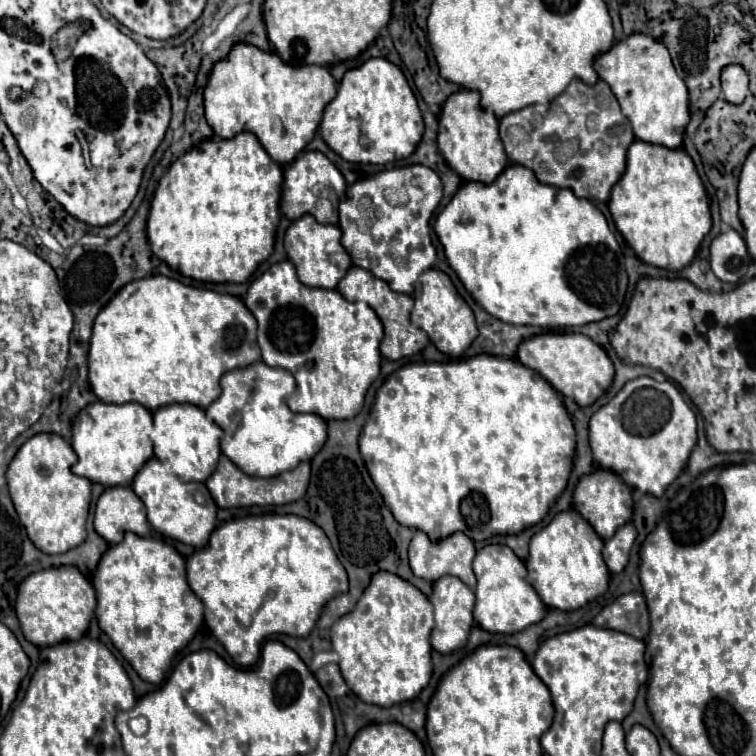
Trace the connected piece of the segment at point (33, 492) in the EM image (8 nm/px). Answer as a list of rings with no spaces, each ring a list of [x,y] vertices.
[[[38,434],[16,452],[8,466],[6,480],[18,518],[24,524],[28,538],[44,554],[62,554],[82,544],[86,538],[92,484],[88,478],[72,474],[70,468],[76,460],[72,446],[68,446],[60,436]]]

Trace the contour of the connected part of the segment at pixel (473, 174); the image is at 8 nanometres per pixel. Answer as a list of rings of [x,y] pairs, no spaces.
[[[460,90],[444,102],[440,114],[438,150],[446,158],[448,166],[468,182],[490,184],[508,166],[498,132],[498,120],[492,110],[480,108],[480,94],[474,90]]]

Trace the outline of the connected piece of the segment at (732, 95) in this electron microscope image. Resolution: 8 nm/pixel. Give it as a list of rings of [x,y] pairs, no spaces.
[[[726,66],[722,72],[722,98],[730,104],[742,104],[750,94],[748,74],[742,66]]]

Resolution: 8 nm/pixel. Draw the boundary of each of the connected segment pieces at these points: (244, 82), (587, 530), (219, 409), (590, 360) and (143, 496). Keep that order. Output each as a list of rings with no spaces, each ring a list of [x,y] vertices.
[[[236,44],[226,60],[214,64],[210,80],[204,88],[204,108],[206,120],[214,134],[220,138],[234,138],[240,132],[252,132],[262,142],[264,150],[278,164],[290,164],[314,138],[318,124],[322,120],[326,104],[336,96],[336,82],[328,68],[324,66],[288,66],[276,54],[262,52],[250,44]]]
[[[576,510],[560,512],[530,540],[530,556],[526,560],[528,582],[546,606],[562,612],[578,610],[608,590],[610,572],[604,564],[602,548],[604,540]]]
[[[262,360],[246,368],[234,368],[220,378],[222,394],[206,408],[206,416],[224,430],[222,454],[244,474],[272,478],[314,458],[326,442],[326,422],[310,414],[292,414],[286,398],[294,392],[296,380],[288,370],[266,366]]]
[[[540,334],[518,346],[518,360],[538,370],[562,396],[572,398],[578,406],[592,406],[612,384],[614,366],[606,352],[584,334]]]
[[[152,458],[136,474],[136,478],[132,482],[132,490],[144,502],[146,512],[148,512],[148,522],[152,524],[152,528],[158,534],[184,542],[184,544],[190,544],[194,548],[206,546],[212,530],[216,528],[218,508],[216,508],[214,500],[210,498],[210,492],[206,490],[204,484],[182,482],[178,476],[170,474],[166,470],[166,466],[162,462],[158,462],[158,458]]]

